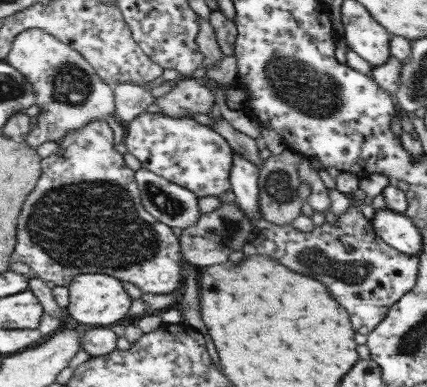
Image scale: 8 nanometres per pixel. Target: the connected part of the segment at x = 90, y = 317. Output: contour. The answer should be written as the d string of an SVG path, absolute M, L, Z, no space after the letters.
M84 273L74 277L70 289L70 304L67 312L78 323L95 326L110 327L129 315L133 299L125 291L123 283L116 277L103 273Z

